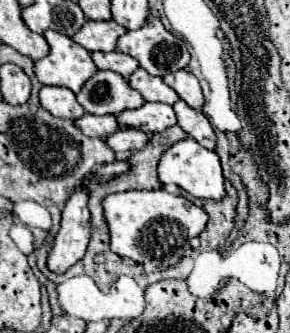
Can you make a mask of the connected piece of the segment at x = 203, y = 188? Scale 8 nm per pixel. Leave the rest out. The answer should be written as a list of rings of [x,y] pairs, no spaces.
[[[193,137],[171,145],[171,149],[161,157],[161,161],[159,161],[159,179],[161,179],[163,185],[173,183],[173,185],[181,187],[183,191],[187,191],[189,195],[193,195],[197,199],[221,201],[227,195],[219,155],[215,151],[209,151],[209,149],[201,147]]]

